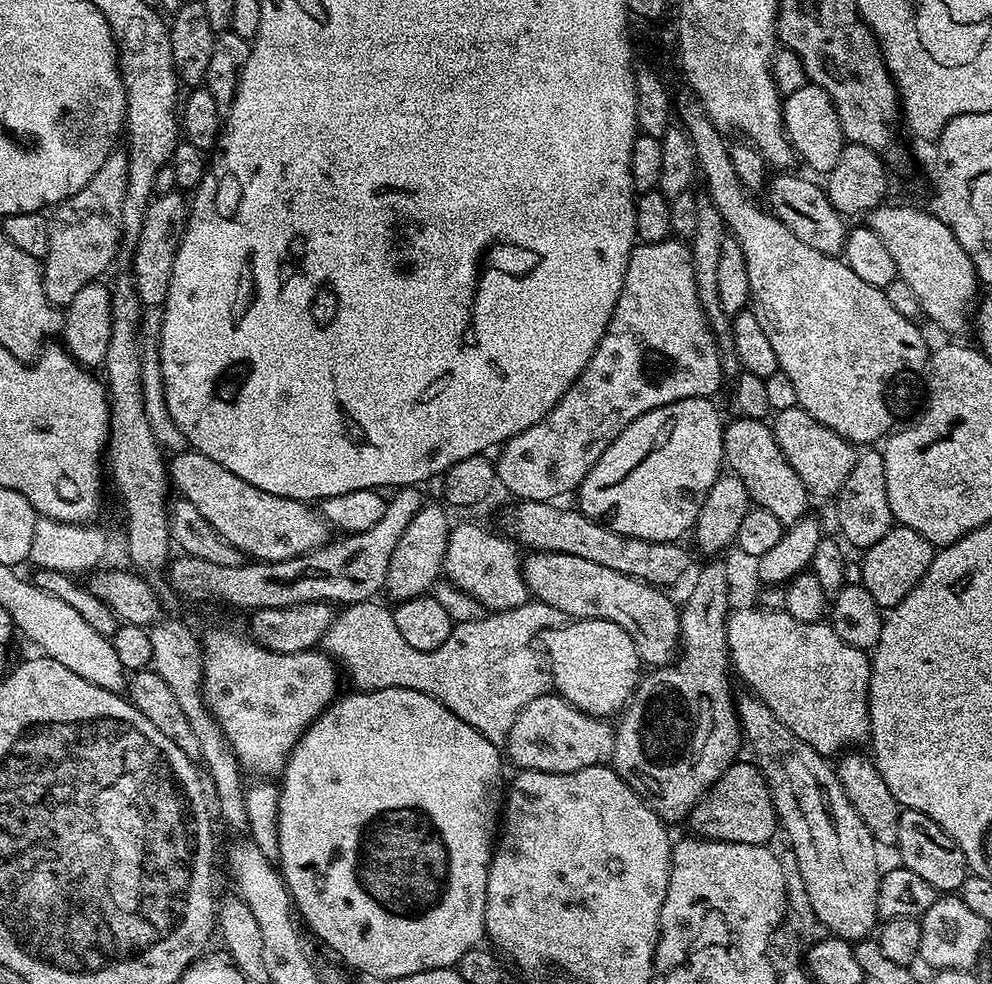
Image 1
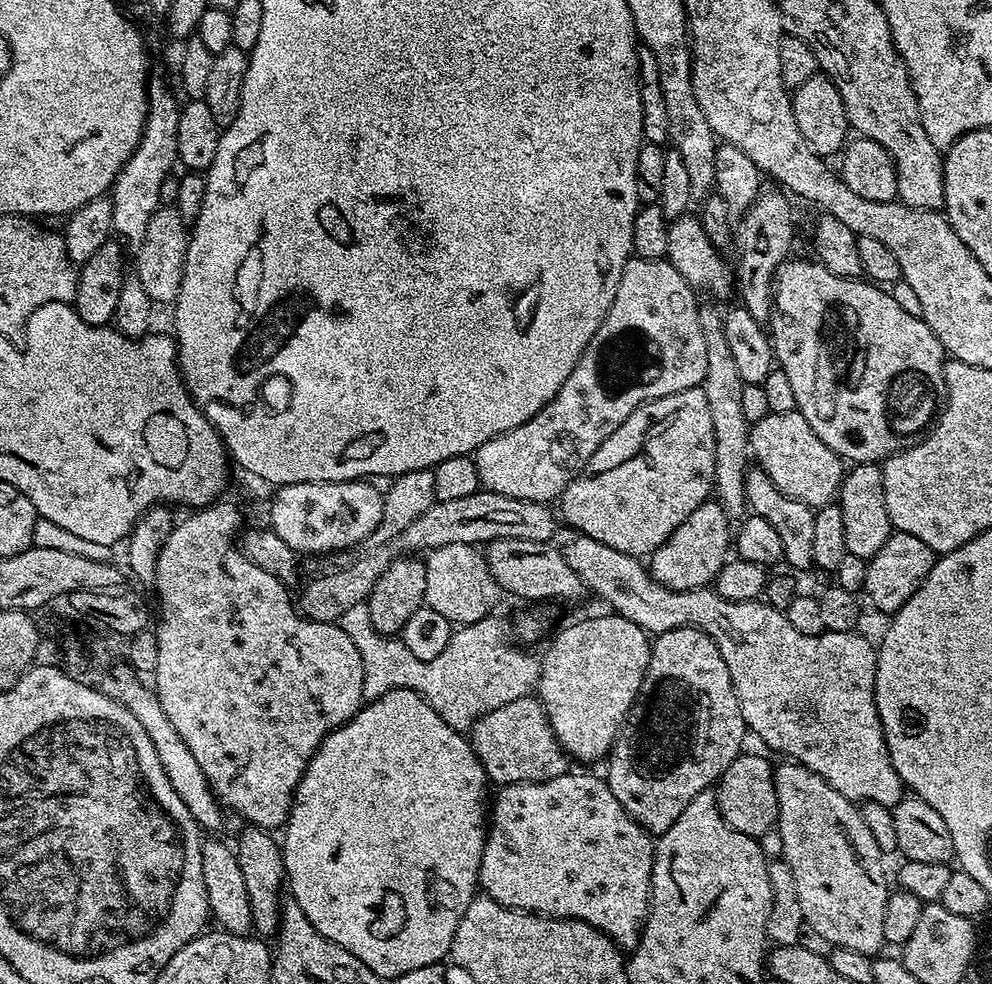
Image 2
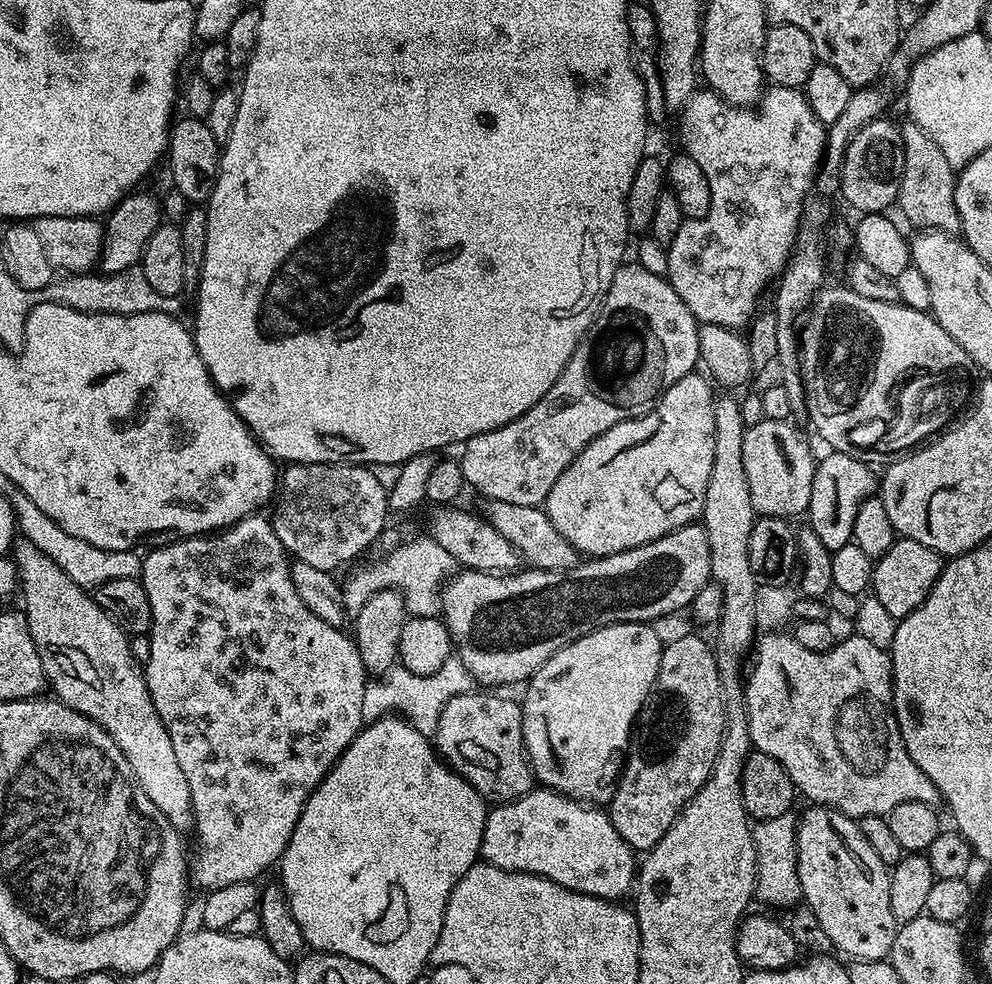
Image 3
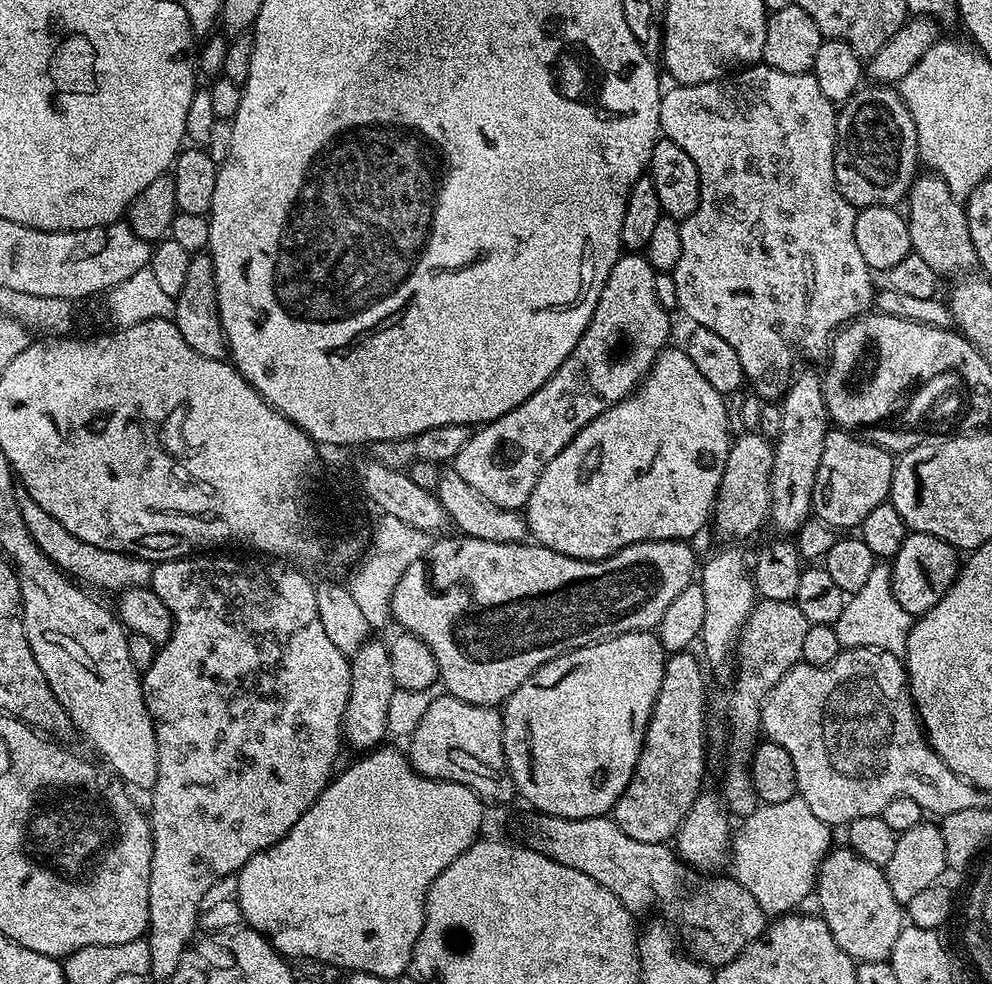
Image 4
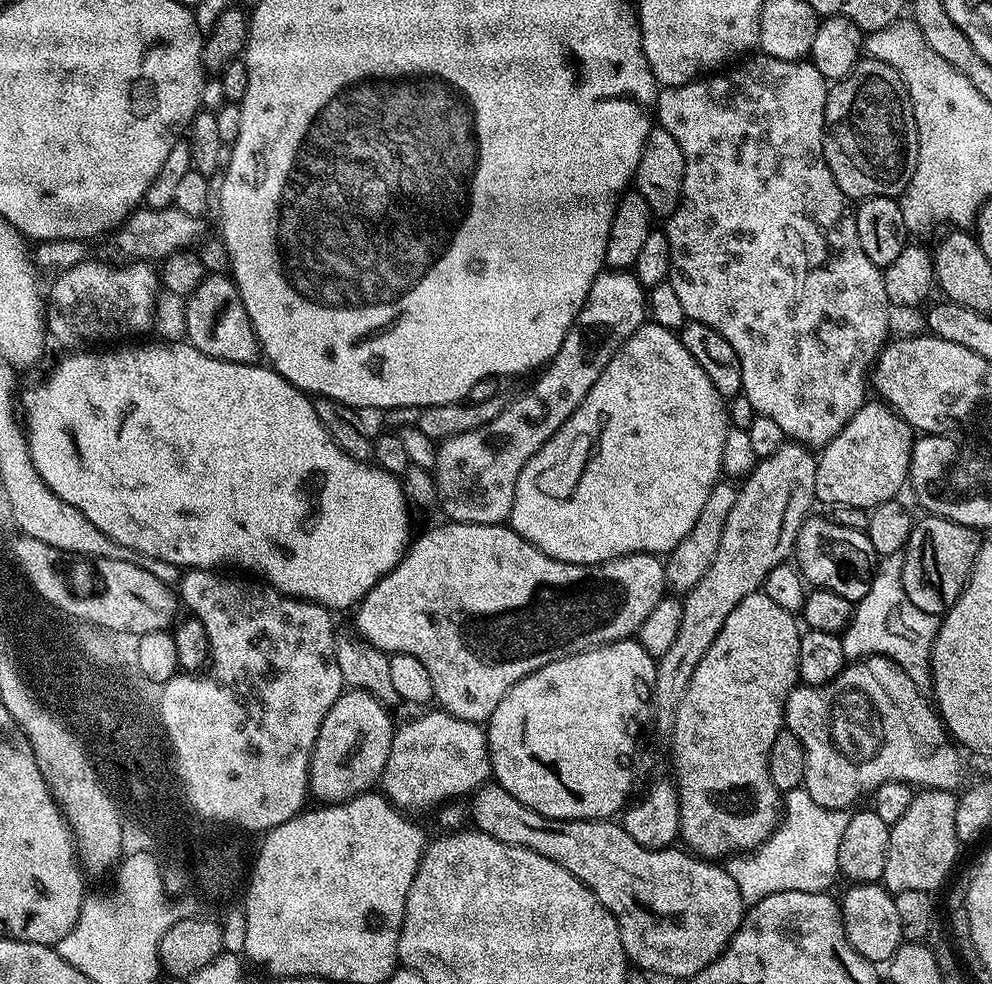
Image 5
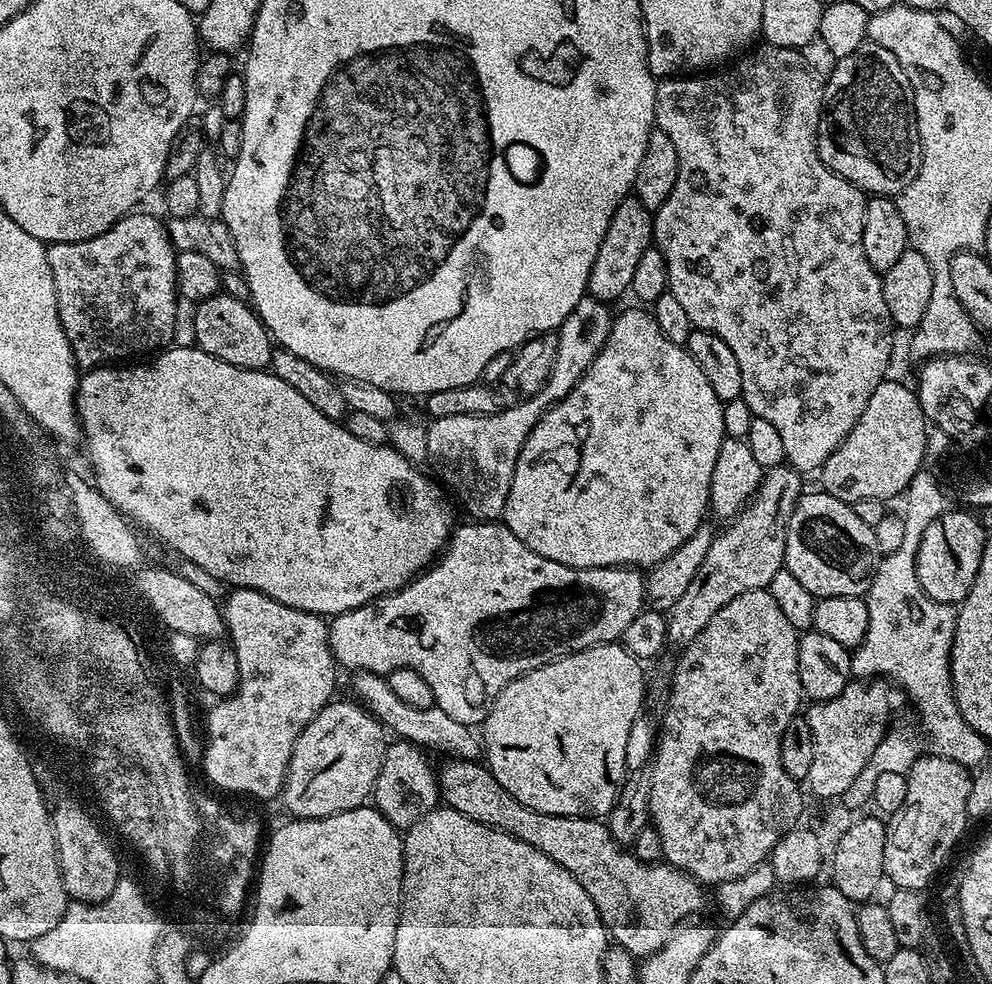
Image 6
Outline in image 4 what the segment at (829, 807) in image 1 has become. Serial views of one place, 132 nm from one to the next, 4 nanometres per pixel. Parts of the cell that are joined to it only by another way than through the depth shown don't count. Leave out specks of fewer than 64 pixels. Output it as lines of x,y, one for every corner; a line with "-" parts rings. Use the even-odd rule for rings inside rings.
847,846
833,847
820,863
814,896
820,899
818,912
830,934
834,934
834,942
838,942
848,956
857,962
888,959
906,920
902,906
890,891
890,882
886,882
883,868
866,862
866,858
854,854

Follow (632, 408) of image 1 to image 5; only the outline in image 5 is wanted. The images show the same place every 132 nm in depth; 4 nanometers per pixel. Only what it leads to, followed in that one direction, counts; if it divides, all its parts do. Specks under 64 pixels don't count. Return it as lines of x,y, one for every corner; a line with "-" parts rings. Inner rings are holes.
604,270
590,286
590,294
576,315
572,329
566,334
558,354
535,377
536,385
525,396
516,401
505,403
504,408
484,428
470,430
466,434
458,434
454,438
443,441
436,454
434,477
439,492
439,503
449,521
458,524
504,524
512,515
514,506
514,486
518,482
518,474
522,466
538,449
545,444
561,426
580,407
582,398
598,382
598,374
610,362
618,345
627,340
640,328
646,320
646,290
638,282
635,274
628,270

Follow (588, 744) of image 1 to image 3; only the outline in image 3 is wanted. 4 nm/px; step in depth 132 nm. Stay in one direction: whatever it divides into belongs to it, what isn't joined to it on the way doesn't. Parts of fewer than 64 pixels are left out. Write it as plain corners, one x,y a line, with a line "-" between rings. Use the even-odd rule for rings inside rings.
476,690
451,700
444,707
440,716
440,724
436,727
434,747
441,760
457,772
485,801
496,804
506,804
509,800
516,800
532,791
534,777
532,766
528,763
528,756
524,752
524,739
522,738
521,705
504,696
491,696
491,691

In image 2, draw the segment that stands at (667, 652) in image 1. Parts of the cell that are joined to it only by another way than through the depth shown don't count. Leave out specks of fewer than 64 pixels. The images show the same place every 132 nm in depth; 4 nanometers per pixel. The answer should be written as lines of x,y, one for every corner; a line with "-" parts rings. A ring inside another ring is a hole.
502,538
490,540
484,552
489,572
494,576
503,593
514,594
526,602
556,600
576,600
585,595
584,583
571,570
559,547
552,542
530,542
526,538

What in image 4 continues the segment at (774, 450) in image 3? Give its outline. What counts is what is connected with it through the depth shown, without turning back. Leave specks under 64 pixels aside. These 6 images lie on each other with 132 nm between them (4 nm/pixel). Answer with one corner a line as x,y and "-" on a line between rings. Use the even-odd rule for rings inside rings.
759,431
744,432
729,443
714,505
714,524
716,520
716,528
722,535
750,536
768,520
773,451
773,441

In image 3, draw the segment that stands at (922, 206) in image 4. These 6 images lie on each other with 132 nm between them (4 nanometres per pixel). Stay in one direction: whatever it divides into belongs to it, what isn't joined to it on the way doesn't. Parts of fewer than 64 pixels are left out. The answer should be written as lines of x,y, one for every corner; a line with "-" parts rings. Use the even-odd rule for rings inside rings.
908,122
900,128
904,143
904,165
900,179
898,209
916,230
935,230
956,234
960,232
960,219
954,206
957,173
946,162
946,154
938,150
938,142
930,138
917,124

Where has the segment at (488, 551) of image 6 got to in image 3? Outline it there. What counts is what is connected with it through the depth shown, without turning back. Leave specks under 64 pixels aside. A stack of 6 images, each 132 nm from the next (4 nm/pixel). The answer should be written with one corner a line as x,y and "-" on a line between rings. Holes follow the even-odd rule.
693,522
684,528
679,528
677,532
666,534
646,546
638,546
634,550
622,550
618,554
609,556
598,556
585,559
576,565
575,568
567,568
564,572
558,570
546,570
545,568
525,567
523,570
515,570
507,574
497,574
495,572
480,572
460,570
451,577
446,591
442,596
442,619
448,633
452,635
452,646
455,659
462,661
468,673
472,675
473,681
480,686
492,686
488,684
520,684
531,680
532,675
541,668
558,650
562,650
570,642
582,638
599,628
605,628
611,624
638,624
641,622
656,622
659,616
668,616
671,612
676,612
679,608
687,609
692,603
694,594
702,590
712,580
712,567
710,566
710,542
704,529
703,523

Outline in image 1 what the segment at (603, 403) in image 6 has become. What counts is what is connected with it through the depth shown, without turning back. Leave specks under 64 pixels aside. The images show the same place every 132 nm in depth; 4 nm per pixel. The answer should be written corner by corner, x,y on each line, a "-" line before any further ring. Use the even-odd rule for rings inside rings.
695,396
694,398
686,398
678,402
670,402
666,406
658,406
654,410
650,410
646,414
642,414
634,422
630,422
630,426
626,426
626,430
622,430
622,434
618,434
618,438
614,438
614,442
610,442
610,446
602,454
602,458
598,458
598,462
594,462
594,466
586,474
586,478
580,483
578,489
578,497
580,496
579,511
584,512
592,520
597,520
600,524
604,524
610,530
614,530
618,534
626,534
634,538
642,538
650,542
666,542
667,540
676,542
693,531
698,514
702,510
702,506
706,502
706,498
710,494
710,490
714,486
714,482
722,475
722,465
724,464
724,425
725,421
720,420
720,412
716,409
715,399
706,396

